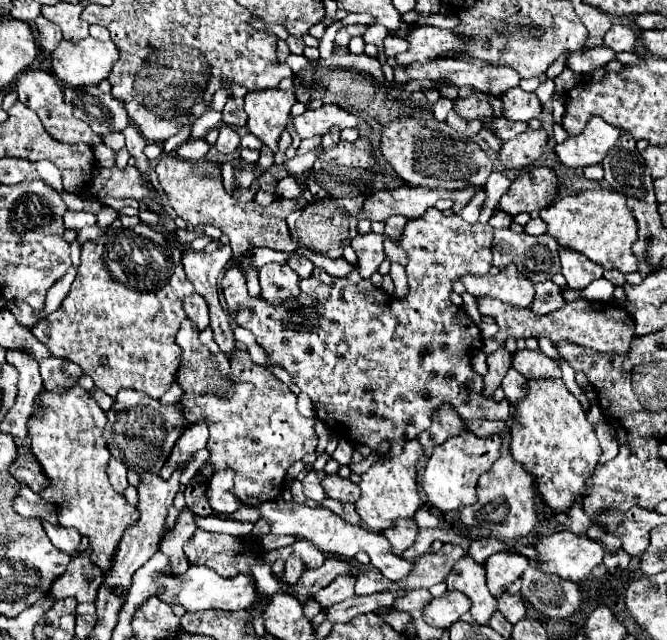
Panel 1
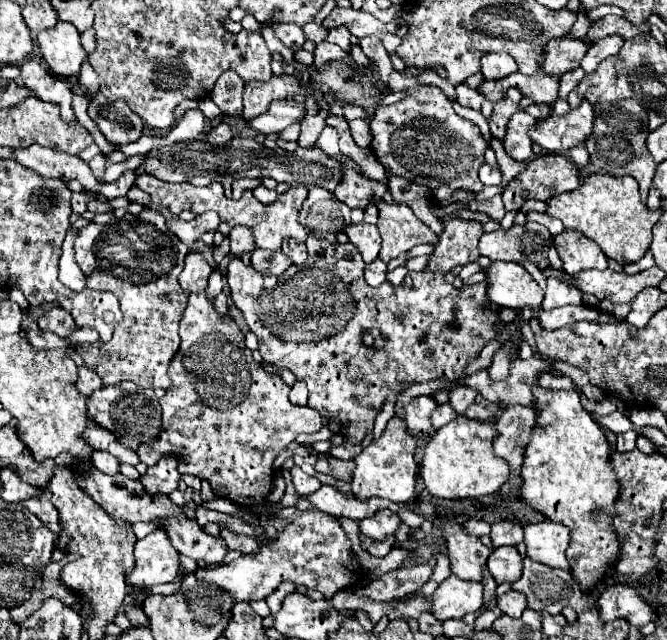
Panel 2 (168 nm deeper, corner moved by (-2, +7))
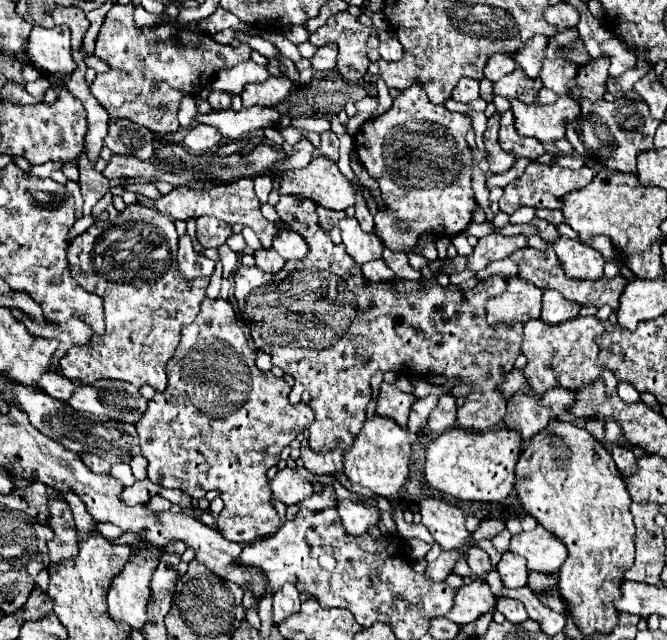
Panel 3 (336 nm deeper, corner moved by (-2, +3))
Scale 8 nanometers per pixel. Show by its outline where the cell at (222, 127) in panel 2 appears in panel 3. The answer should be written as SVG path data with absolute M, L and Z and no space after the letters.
M195 126L189 130L185 136L185 146L189 152L199 152L199 150L213 150L221 142L221 134L213 126Z

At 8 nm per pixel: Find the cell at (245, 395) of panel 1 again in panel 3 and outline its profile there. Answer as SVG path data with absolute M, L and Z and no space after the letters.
M205 298L203 304L201 304L201 312L199 316L195 318L193 324L185 326L181 330L181 342L173 354L173 358L169 360L167 364L167 388L165 392L155 392L155 396L149 400L149 408L145 410L145 416L141 416L141 420L137 420L135 428L139 432L139 438L141 438L141 454L147 458L149 466L147 466L147 478L157 484L157 486L163 486L163 488L179 488L181 492L193 496L193 498L203 498L209 490L221 490L221 500L225 502L225 510L217 516L217 530L227 538L227 540L233 540L233 542L251 542L251 540L257 540L257 538L265 538L269 534L273 534L277 528L279 528L279 516L277 516L277 510L273 508L271 504L271 492L269 492L269 480L267 480L267 470L271 466L275 466L279 462L279 456L281 456L281 450L291 444L315 418L313 410L305 404L305 402L299 402L299 404L289 404L289 392L291 388L287 386L287 382L283 378L277 378L273 376L273 372L263 372L255 366L255 350L249 348L249 340L245 338L241 326L237 324L237 316L235 316L235 310L233 306L227 302L227 300L209 300Z

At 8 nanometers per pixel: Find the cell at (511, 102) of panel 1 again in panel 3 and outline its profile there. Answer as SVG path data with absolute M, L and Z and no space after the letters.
M495 112L495 116L489 118L487 130L485 130L485 136L483 136L485 150L487 150L487 154L489 154L489 170L491 170L493 174L507 172L507 170L513 166L513 162L517 160L511 152L501 150L501 146L497 144L497 128L499 128L499 114Z

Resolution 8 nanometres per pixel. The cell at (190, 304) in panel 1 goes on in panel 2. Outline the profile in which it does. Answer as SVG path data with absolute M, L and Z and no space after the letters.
M195 252L185 258L185 268L179 274L179 284L187 292L203 292L207 288L207 280L213 268L207 264L207 260Z

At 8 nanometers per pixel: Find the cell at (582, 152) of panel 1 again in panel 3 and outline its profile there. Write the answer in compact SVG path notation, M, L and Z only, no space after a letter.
M559 96L553 104L525 104L521 100L509 100L515 116L515 128L521 136L533 136L539 142L555 142L565 136L563 120L575 120L581 108L575 98Z

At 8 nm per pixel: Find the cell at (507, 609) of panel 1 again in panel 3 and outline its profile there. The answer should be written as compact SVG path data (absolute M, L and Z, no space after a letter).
M499 598L497 610L509 620L509 622L523 622L529 618L525 606L521 600L511 600L511 598Z

